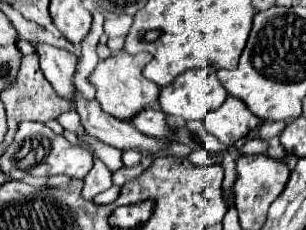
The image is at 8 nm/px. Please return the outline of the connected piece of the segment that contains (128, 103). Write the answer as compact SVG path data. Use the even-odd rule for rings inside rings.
M124 49L118 53L112 53L108 59L98 61L96 69L90 73L88 81L96 87L96 101L100 103L100 107L110 113L112 117L118 117L122 121L128 121L130 117L134 117L140 109L150 107L156 99L160 89L142 77L142 69L146 63L150 63L152 57L148 53L136 53L130 55Z

